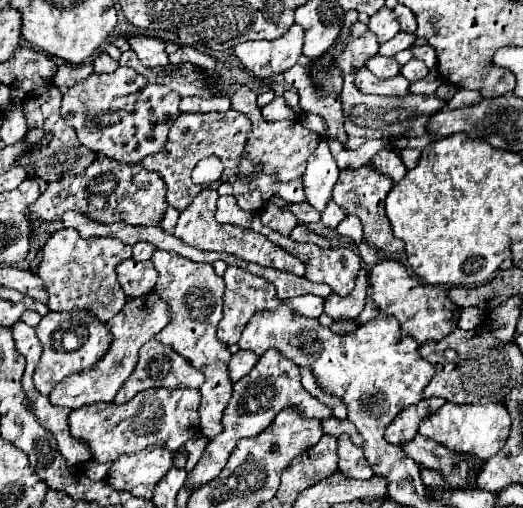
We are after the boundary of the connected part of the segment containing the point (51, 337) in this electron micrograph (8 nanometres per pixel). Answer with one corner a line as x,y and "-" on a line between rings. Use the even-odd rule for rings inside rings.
72,309
72,311
62,311
62,313
50,311
38,323
36,333
44,345
44,353
42,353
42,359
40,359
36,373
34,373
34,385
40,393
46,393
46,395
54,389
54,385
58,385
68,375
80,373
82,369
92,367
98,359
102,359
102,355
106,353
106,349
112,343
112,335
110,335
108,325
98,321
94,317
94,313
84,311
84,309
76,309
76,311
-
68,331
74,331
76,339
74,339
74,335
68,337

